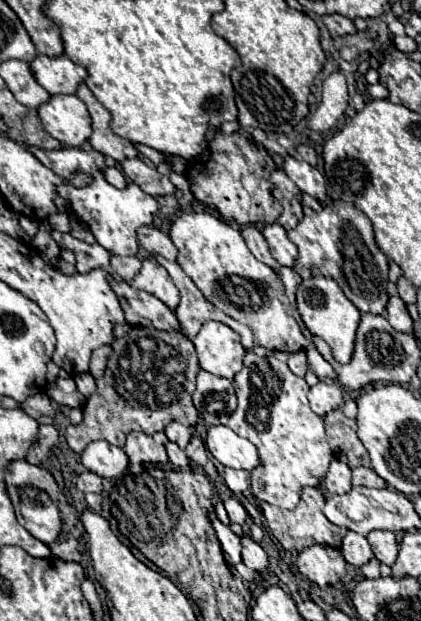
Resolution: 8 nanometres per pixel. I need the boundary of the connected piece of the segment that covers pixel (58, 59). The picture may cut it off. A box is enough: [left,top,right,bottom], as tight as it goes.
[29,54,87,94]

